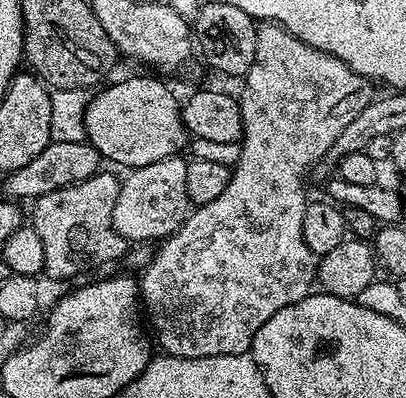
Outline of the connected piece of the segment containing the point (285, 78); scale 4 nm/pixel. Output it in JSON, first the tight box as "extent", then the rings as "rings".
{"extent":[139,22,375,360],"rings":[[[272,22],[257,24],[255,62],[251,62],[251,70],[247,70],[243,84],[245,84],[245,89],[241,94],[239,93],[239,101],[244,136],[239,141],[241,146],[239,162],[232,165],[227,190],[223,190],[223,194],[219,194],[219,198],[215,198],[215,202],[207,202],[194,207],[179,226],[179,230],[172,236],[165,237],[160,247],[154,251],[152,260],[145,265],[139,276],[139,300],[144,305],[143,312],[147,317],[148,327],[151,332],[151,327],[153,327],[152,335],[155,337],[156,347],[158,344],[161,347],[158,349],[166,356],[198,360],[208,356],[234,356],[249,352],[253,347],[255,334],[259,334],[259,326],[263,326],[263,322],[267,322],[267,318],[271,318],[271,314],[279,314],[279,310],[283,310],[283,306],[291,306],[302,300],[304,296],[310,295],[311,289],[314,287],[312,284],[315,284],[318,261],[307,246],[307,242],[303,242],[303,210],[307,203],[305,175],[308,174],[309,167],[316,160],[317,163],[324,161],[327,150],[331,150],[335,138],[339,138],[339,134],[343,134],[343,130],[347,130],[347,126],[351,126],[353,119],[375,98],[374,85],[367,77],[355,74],[355,70],[351,70],[351,66],[347,66],[339,58],[295,38],[286,28]]]}

